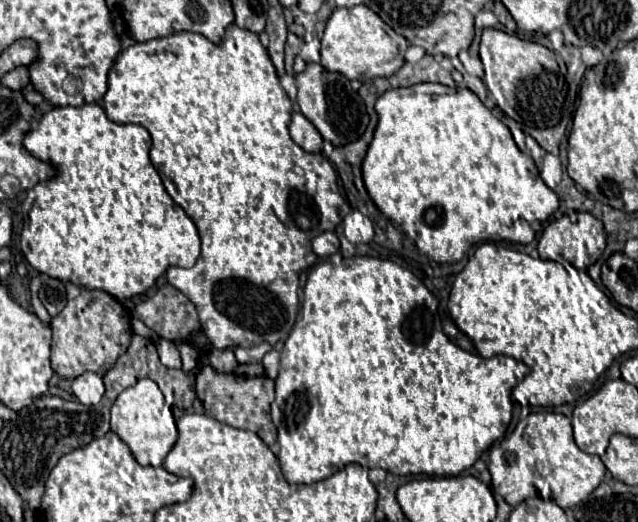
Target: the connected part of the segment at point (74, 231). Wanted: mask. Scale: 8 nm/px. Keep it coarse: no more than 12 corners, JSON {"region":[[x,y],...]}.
{"region":[[100,104],[46,112],[56,168],[20,237],[50,278],[124,302],[200,236]]}

